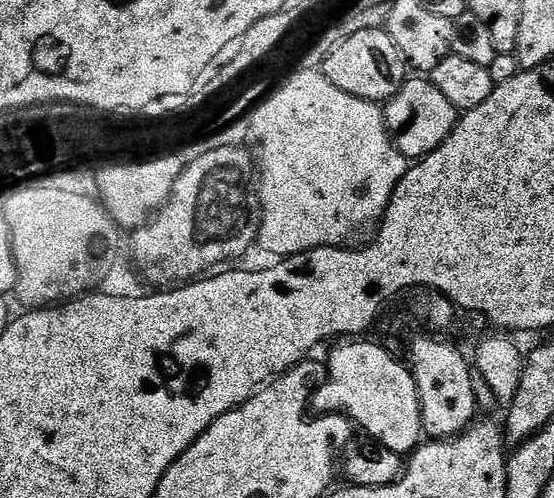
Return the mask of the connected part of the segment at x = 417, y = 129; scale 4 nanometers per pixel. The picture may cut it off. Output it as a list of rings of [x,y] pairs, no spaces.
[[[412,77],[404,84],[404,88],[382,107],[384,123],[388,126],[388,133],[392,137],[392,144],[403,153],[404,158],[409,161],[424,159],[450,133],[455,129],[458,122],[456,106],[450,101],[450,97],[442,94],[442,89],[433,85],[431,78]]]

